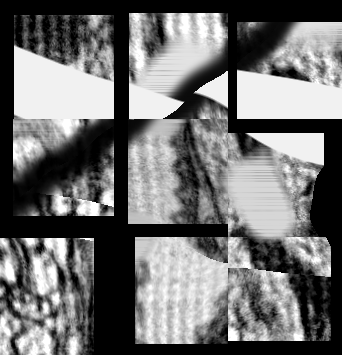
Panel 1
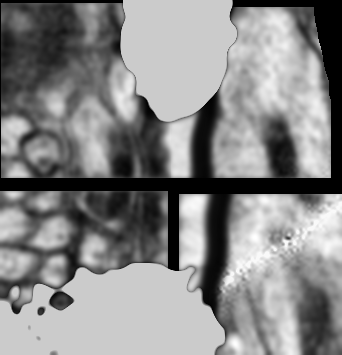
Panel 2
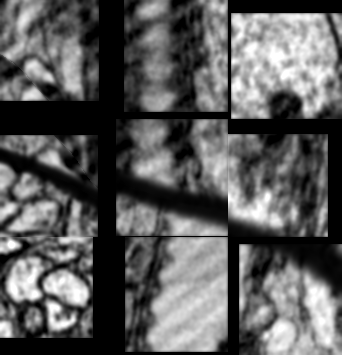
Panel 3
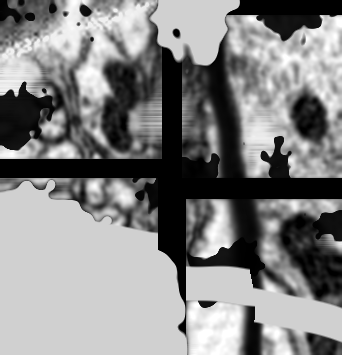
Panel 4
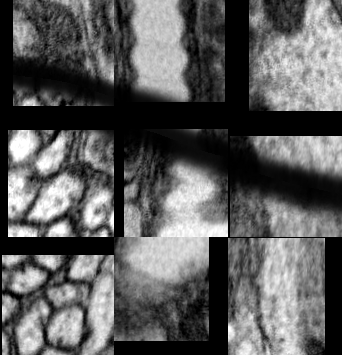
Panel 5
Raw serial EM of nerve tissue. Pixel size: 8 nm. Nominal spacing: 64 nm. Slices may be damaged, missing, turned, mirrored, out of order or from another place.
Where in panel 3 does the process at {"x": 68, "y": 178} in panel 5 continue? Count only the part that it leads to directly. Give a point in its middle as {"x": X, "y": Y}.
{"x": 40, "y": 215}

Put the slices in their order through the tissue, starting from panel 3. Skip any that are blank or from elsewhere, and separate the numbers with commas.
3, 4, 1, 2, 5

